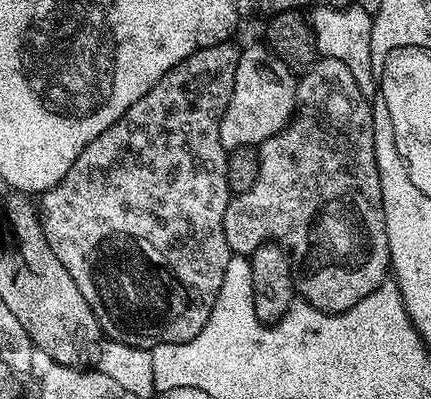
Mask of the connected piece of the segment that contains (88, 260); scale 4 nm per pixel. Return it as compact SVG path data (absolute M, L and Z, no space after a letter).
M225 42L206 46L202 50L190 54L190 58L178 62L178 66L174 66L147 94L138 98L138 102L134 102L134 106L130 106L130 110L126 110L126 114L122 114L122 118L118 118L109 128L102 130L102 134L98 134L98 138L94 138L94 142L85 146L82 154L78 154L78 158L74 158L74 166L70 166L70 170L66 170L63 178L39 197L40 227L44 229L44 237L50 250L54 250L58 262L62 262L62 266L66 266L70 278L74 278L74 282L78 282L86 302L90 302L90 310L94 310L94 314L98 318L101 333L109 341L120 346L151 350L158 344L178 344L181 340L192 340L210 318L212 307L218 298L218 290L222 290L226 262L230 262L230 258L234 254L232 247L226 242L226 230L224 229L226 206L230 193L226 178L228 152L220 141L220 123L232 97L234 74L238 70L240 61L241 49L235 48L234 45L235 43Z

